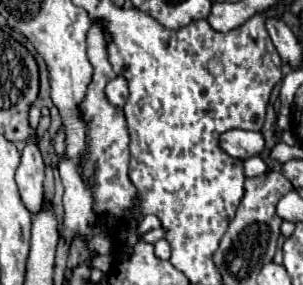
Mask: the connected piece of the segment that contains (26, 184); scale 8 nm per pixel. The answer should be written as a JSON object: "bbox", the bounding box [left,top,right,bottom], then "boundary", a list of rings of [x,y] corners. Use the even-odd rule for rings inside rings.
{"bbox":[16,141,46,213],"boundary":[[[36,141],[26,143],[22,151],[22,161],[16,171],[16,185],[30,213],[36,213],[44,201],[44,169],[46,165],[38,143]]]}

